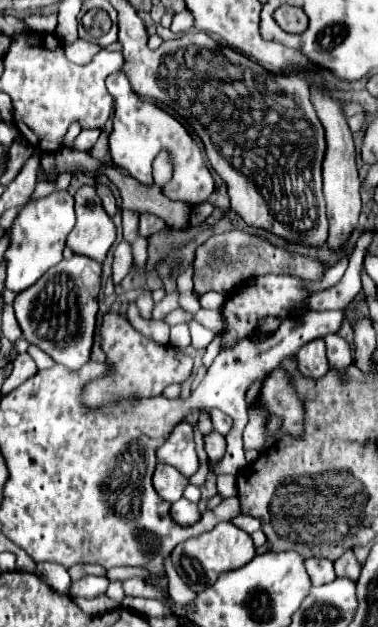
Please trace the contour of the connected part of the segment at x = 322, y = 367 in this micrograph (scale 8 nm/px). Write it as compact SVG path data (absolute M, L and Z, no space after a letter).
M323 339L303 345L301 351L297 353L297 359L299 359L299 371L309 379L321 379L330 369L325 357Z

